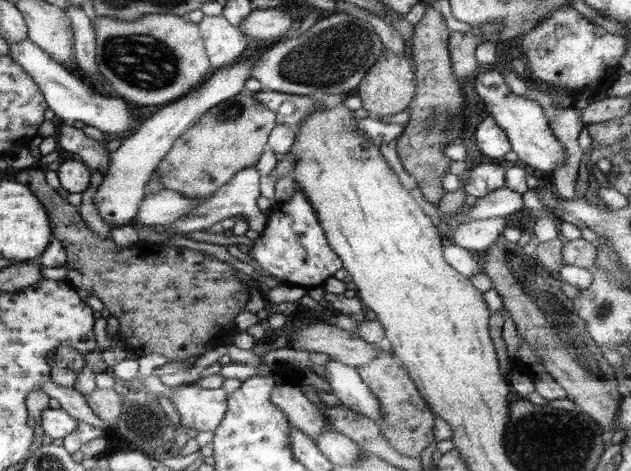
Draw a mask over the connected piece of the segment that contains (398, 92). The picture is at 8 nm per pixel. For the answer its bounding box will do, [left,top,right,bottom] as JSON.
[357,48,414,119]

